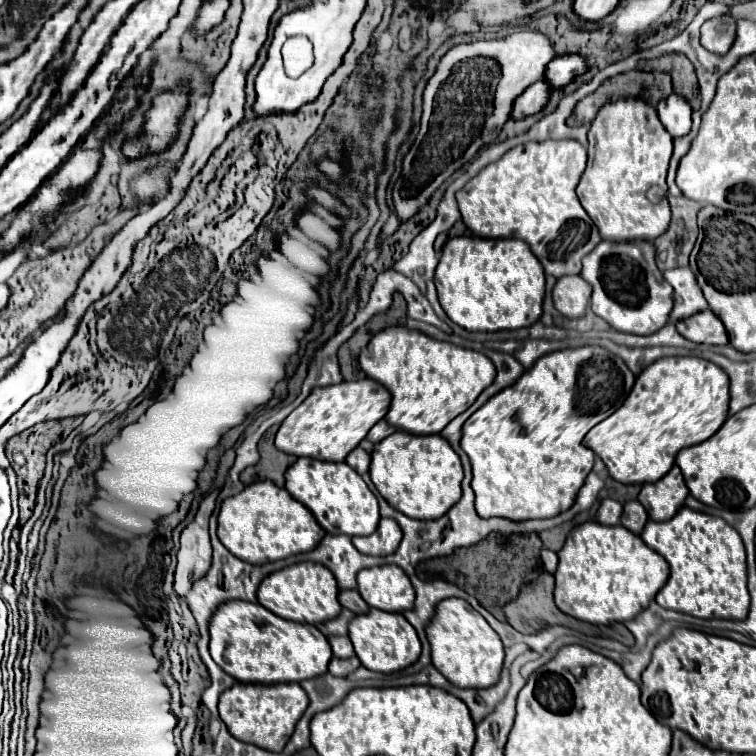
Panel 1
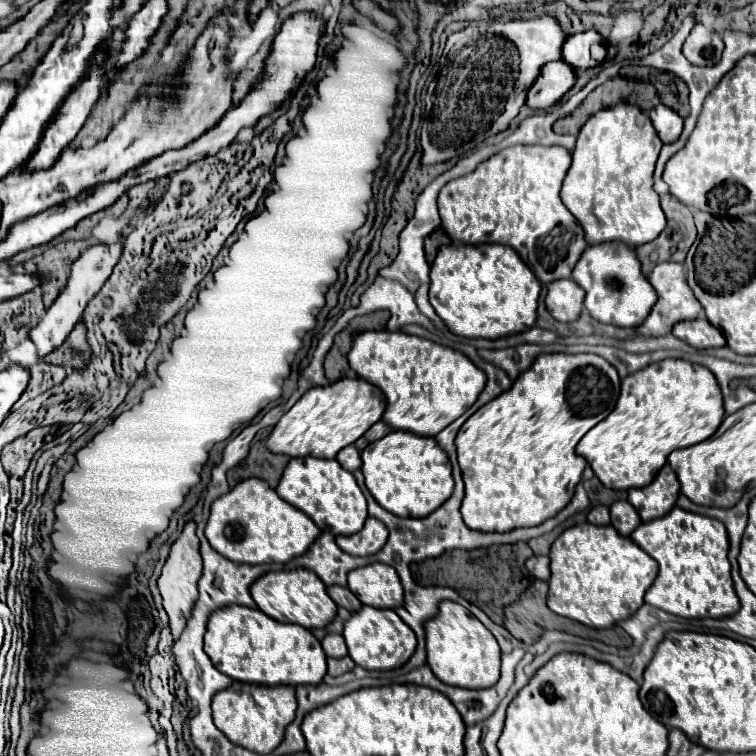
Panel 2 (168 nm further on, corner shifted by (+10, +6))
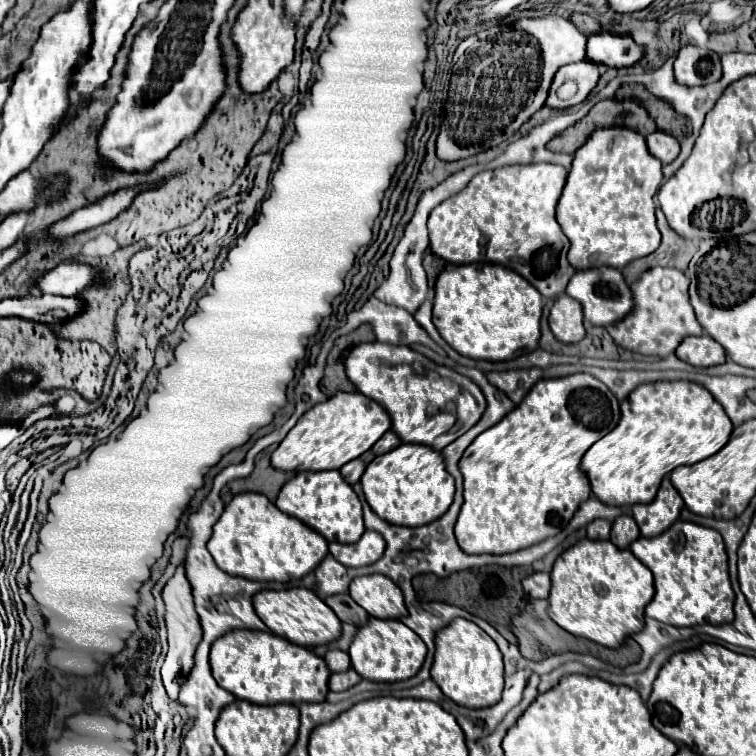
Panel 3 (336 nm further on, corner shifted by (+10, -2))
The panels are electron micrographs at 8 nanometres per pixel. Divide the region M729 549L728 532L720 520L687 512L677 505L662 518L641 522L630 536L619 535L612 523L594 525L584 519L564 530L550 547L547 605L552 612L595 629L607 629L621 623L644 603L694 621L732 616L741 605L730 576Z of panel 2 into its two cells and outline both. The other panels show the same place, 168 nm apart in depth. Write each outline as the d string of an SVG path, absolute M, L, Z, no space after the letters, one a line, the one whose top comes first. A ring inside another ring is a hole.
M675 505L662 518L641 522L630 533L630 538L652 556L659 567L656 580L644 595L645 603L694 621L724 618L740 610L740 599L730 576L728 532L720 520L687 512Z
M584 519L564 530L550 547L550 579L548 581L547 605L552 612L580 622L595 629L611 628L630 618L644 605L644 595L657 578L659 567L630 536L621 536L609 525L594 525Z

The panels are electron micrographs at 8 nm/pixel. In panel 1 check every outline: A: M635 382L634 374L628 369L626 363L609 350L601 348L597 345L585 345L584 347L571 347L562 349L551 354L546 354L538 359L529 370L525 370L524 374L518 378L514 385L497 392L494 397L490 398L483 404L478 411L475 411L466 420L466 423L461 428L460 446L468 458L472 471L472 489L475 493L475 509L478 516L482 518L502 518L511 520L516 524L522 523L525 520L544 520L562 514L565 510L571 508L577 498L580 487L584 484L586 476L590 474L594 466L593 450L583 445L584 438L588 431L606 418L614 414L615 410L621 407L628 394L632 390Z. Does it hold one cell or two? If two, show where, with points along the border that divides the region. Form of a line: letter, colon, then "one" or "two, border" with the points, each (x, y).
A: one

